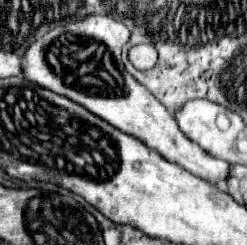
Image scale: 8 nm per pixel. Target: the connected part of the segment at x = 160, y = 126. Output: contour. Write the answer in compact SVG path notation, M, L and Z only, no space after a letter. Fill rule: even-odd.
M86 16L74 24L48 30L24 54L22 74L42 88L62 94L102 120L108 120L118 130L142 140L146 146L160 152L166 160L180 164L184 170L214 184L228 174L228 162L212 158L176 126L174 116L124 68L120 52L128 42L128 28L110 16Z

